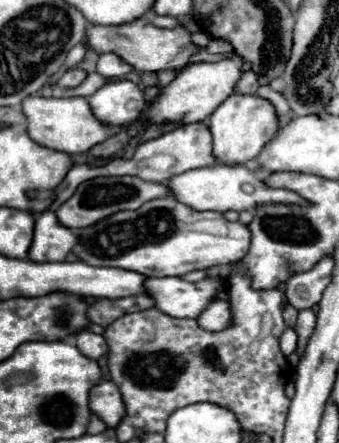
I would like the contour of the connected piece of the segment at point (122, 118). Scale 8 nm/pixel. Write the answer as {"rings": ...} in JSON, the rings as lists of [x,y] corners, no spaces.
{"rings":[[[110,80],[88,98],[92,112],[102,122],[122,126],[134,122],[144,110],[144,92],[132,80]]]}

